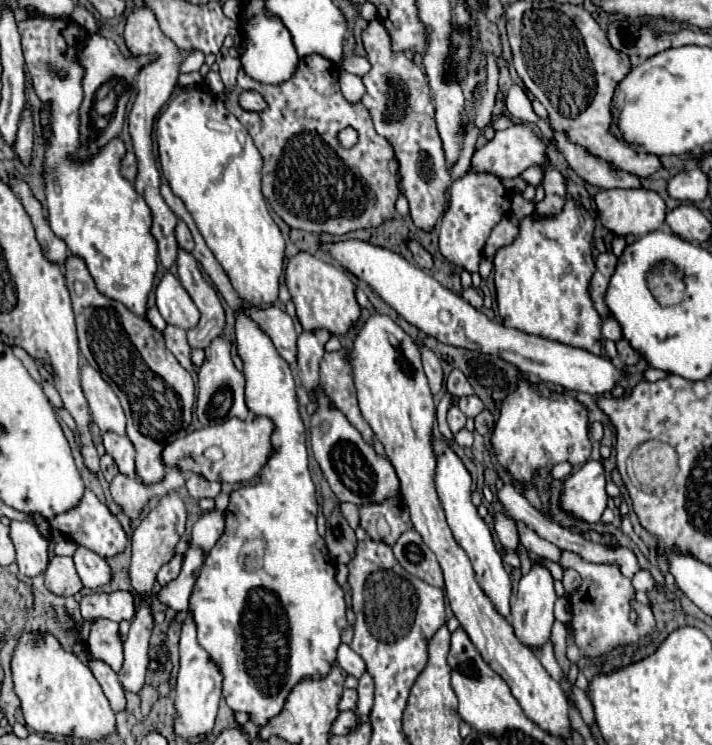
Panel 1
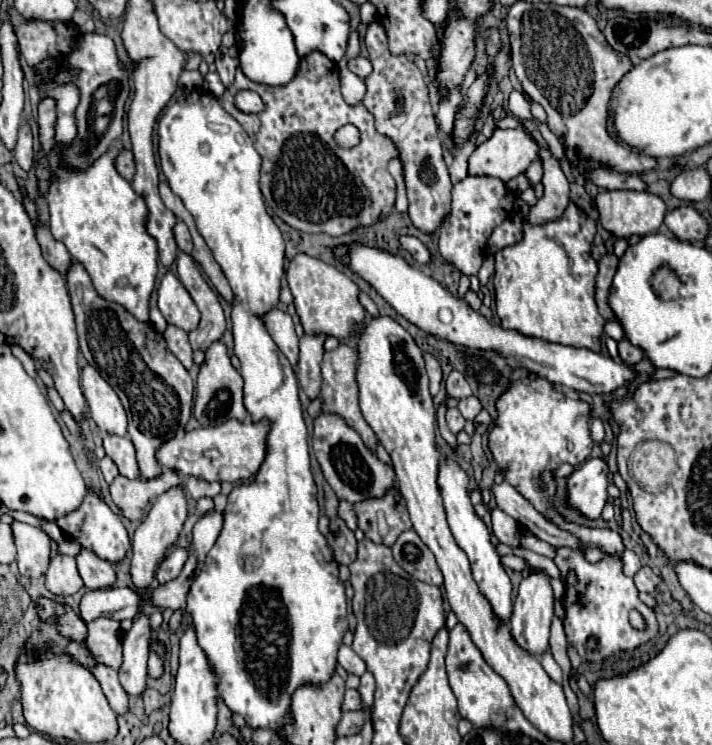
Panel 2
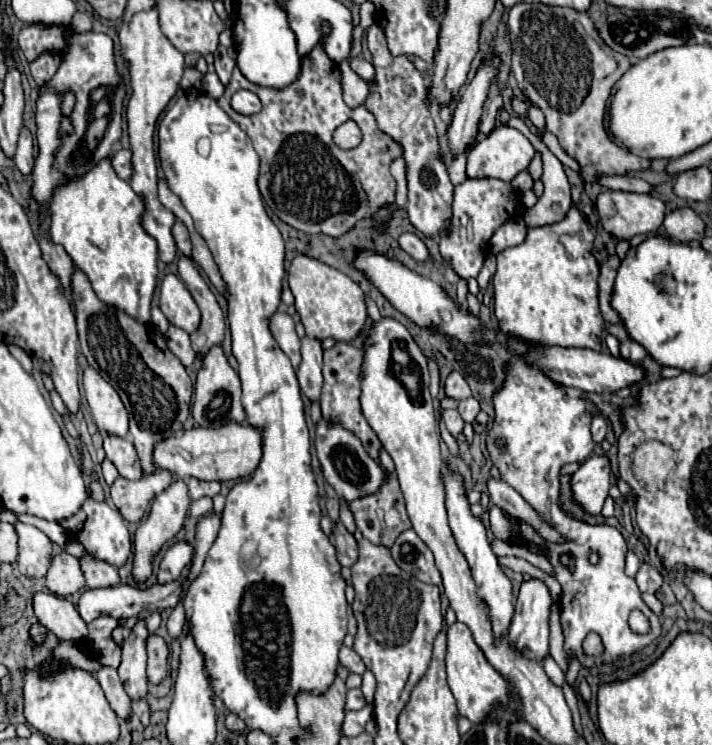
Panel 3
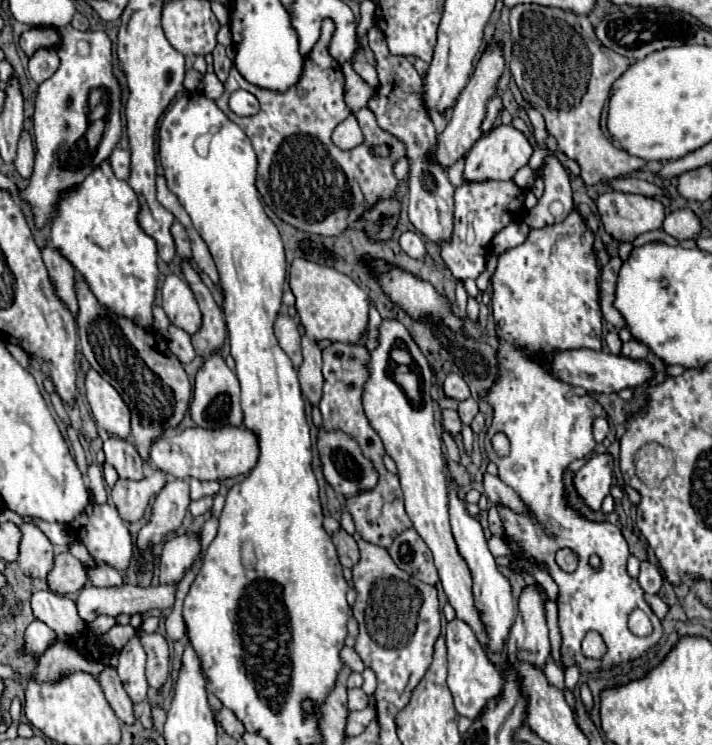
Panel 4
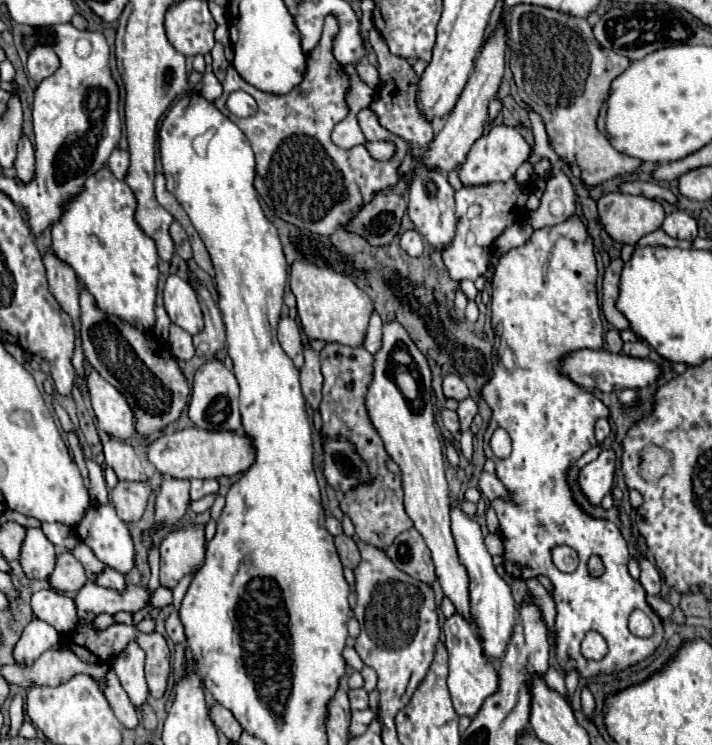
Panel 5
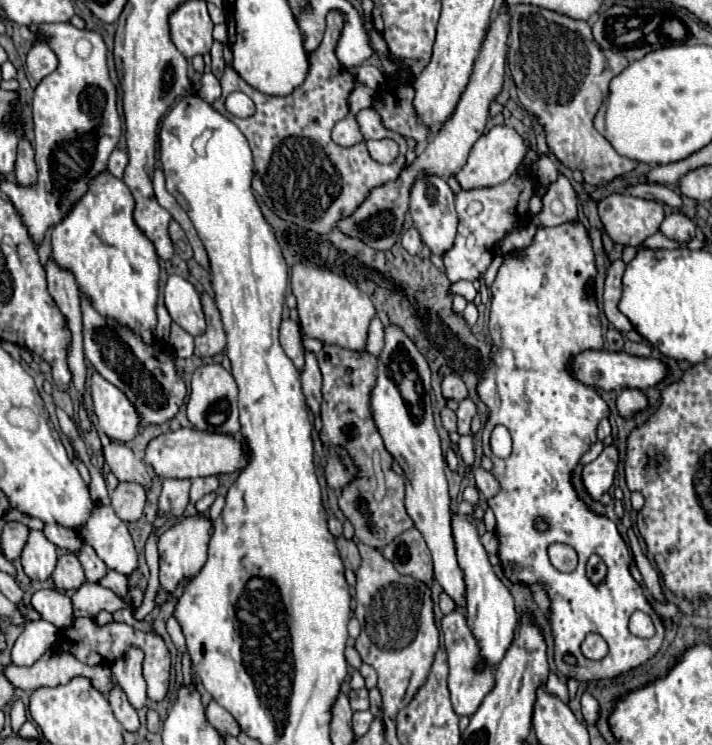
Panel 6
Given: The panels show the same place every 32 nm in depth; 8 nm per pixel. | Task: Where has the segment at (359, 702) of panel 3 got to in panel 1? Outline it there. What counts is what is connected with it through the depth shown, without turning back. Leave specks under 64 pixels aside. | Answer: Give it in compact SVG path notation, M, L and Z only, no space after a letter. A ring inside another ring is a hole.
M344 690L342 696L340 696L338 708L340 708L340 710L354 710L354 708L356 708L356 700L358 700L356 690Z

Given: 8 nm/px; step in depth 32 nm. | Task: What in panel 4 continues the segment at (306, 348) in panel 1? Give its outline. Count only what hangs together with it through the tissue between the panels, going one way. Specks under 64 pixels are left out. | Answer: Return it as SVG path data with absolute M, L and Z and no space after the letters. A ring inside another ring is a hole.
M302 338L302 356L304 362L298 368L300 388L302 394L310 400L310 404L318 404L322 396L322 350L318 348L316 340Z

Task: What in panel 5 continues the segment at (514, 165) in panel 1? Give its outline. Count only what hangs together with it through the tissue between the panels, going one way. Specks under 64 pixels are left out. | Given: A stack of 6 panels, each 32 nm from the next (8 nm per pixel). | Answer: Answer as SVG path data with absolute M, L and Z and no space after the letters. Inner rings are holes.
M492 126L492 130L488 134L484 134L482 138L478 138L472 146L472 150L468 152L466 164L462 164L460 170L460 180L464 186L476 186L476 184L488 184L488 182L506 182L510 180L516 170L528 162L530 158L530 144L524 140L524 136L510 126Z

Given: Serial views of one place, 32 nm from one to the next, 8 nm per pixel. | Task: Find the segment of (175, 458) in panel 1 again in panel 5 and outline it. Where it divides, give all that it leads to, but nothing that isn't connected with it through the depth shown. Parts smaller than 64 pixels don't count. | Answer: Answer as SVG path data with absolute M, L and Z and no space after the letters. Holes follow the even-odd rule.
M186 428L170 436L162 434L148 446L148 460L164 476L172 478L220 478L246 472L256 460L256 448L252 448L252 438L246 432L216 430L208 432L202 428Z

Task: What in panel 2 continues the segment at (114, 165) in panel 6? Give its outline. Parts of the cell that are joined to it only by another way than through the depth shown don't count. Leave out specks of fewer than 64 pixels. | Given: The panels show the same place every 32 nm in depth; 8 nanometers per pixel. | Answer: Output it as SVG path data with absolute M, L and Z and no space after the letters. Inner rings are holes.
M124 150L124 152L118 156L116 168L118 168L120 176L126 178L128 182L134 178L134 174L136 174L136 164L134 164L134 156L132 156L130 150Z

